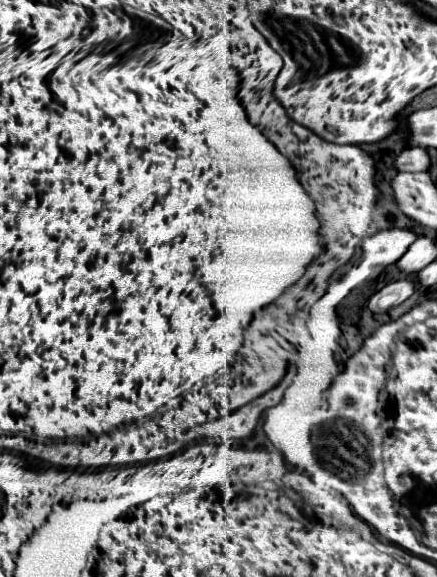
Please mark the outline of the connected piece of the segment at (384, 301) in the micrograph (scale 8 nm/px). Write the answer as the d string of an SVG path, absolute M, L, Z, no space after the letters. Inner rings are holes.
M397 280L393 284L387 284L383 290L379 290L377 294L371 296L369 300L369 308L377 314L379 312L387 312L393 306L403 304L407 298L411 298L415 294L415 282L413 280Z

